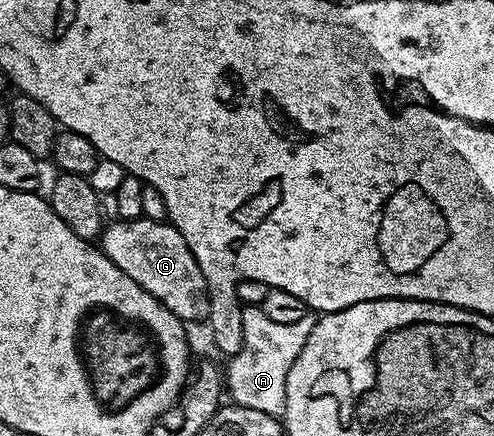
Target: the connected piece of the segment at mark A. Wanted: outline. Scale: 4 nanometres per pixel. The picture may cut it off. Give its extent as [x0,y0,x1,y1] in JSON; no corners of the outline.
[226,305,313,418]

